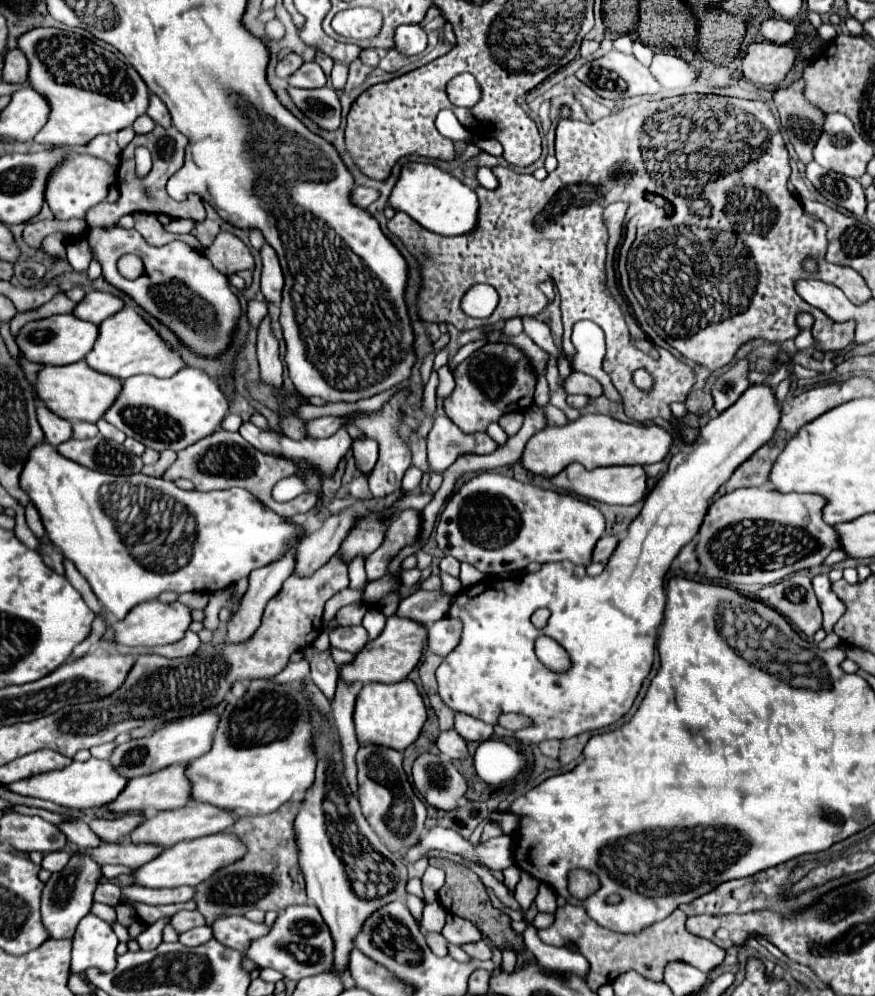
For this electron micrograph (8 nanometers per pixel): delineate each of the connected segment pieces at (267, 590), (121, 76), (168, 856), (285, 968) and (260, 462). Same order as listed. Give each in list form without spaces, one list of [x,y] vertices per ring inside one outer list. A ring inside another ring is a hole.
[[[291,548],[281,560],[253,570],[249,574],[249,588],[243,594],[237,612],[227,620],[227,638],[231,642],[247,640],[261,622],[261,614],[271,596],[281,590],[285,578],[291,576],[295,564],[295,548]]]
[[[35,28],[17,38],[17,48],[29,62],[29,86],[51,102],[47,124],[33,138],[39,144],[87,144],[97,134],[115,134],[131,126],[147,110],[149,90],[143,78],[111,50],[105,50],[111,46],[85,30],[79,36],[71,30]],[[79,40],[81,50],[73,50]]]
[[[227,832],[179,842],[171,848],[165,848],[157,858],[149,860],[145,866],[139,866],[133,870],[131,878],[133,884],[139,886],[151,886],[151,888],[175,888],[175,886],[197,886],[199,882],[207,880],[215,870],[239,860],[245,854],[245,846]]]
[[[303,904],[303,906],[289,906],[287,910],[279,912],[271,932],[259,940],[253,940],[247,948],[247,956],[259,968],[273,968],[279,970],[289,980],[301,980],[315,974],[325,974],[333,970],[333,938],[323,922],[317,906]]]
[[[217,430],[215,434],[187,446],[185,450],[181,450],[177,454],[177,460],[163,474],[163,478],[165,480],[187,478],[195,484],[195,490],[199,490],[199,492],[225,490],[225,488],[239,486],[239,488],[245,488],[247,492],[251,492],[255,498],[259,498],[265,506],[269,506],[277,514],[283,514],[283,516],[289,518],[289,516],[303,514],[303,512],[311,510],[315,506],[315,502],[319,500],[319,492],[321,492],[321,478],[315,478],[315,474],[307,474],[307,478],[305,478],[307,492],[299,494],[297,498],[293,498],[289,502],[275,502],[271,498],[271,488],[275,486],[275,482],[279,482],[283,478],[289,478],[289,476],[297,476],[297,474],[299,474],[299,466],[295,462],[291,462],[289,458],[259,452],[255,446],[245,442],[239,432]]]

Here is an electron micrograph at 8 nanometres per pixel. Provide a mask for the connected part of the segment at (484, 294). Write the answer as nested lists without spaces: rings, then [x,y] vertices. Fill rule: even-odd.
[[[475,284],[461,300],[461,310],[471,318],[489,318],[497,306],[497,292],[488,284]]]

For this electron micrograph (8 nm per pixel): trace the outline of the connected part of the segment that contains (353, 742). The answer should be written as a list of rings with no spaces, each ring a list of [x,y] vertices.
[[[339,682],[335,698],[331,702],[333,708],[333,720],[335,726],[339,730],[339,738],[343,744],[343,754],[345,754],[345,774],[347,774],[347,782],[353,790],[353,794],[357,794],[357,768],[355,768],[355,754],[359,750],[357,744],[357,736],[355,736],[355,728],[353,728],[353,708],[355,708],[355,698],[361,690],[361,684],[345,684]]]

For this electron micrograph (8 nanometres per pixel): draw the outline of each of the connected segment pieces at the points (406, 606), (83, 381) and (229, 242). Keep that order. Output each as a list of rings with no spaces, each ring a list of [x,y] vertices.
[[[417,590],[399,604],[397,616],[429,626],[431,622],[445,618],[449,604],[451,604],[451,596],[445,594],[443,590],[437,590],[437,592]]]
[[[83,360],[67,366],[45,366],[37,374],[35,390],[39,400],[53,412],[59,414],[61,418],[69,422],[85,420],[85,422],[97,422],[103,412],[113,404],[121,390],[121,380],[109,378],[105,374],[99,374],[91,370]]]
[[[230,232],[219,234],[211,244],[211,250],[205,250],[203,254],[213,262],[217,270],[227,276],[253,268],[253,256],[249,248],[241,242],[241,238]]]

